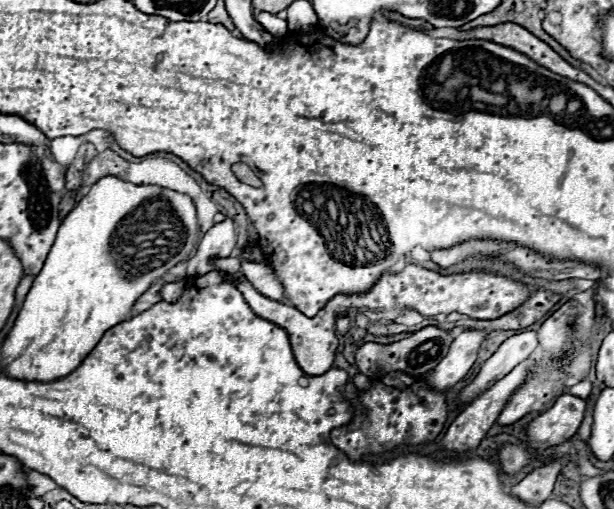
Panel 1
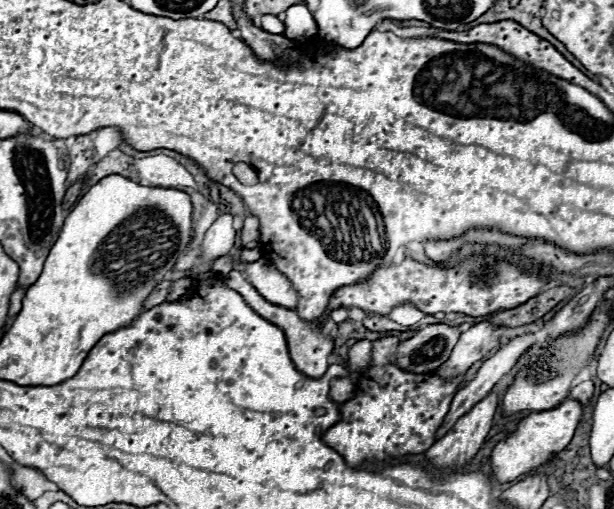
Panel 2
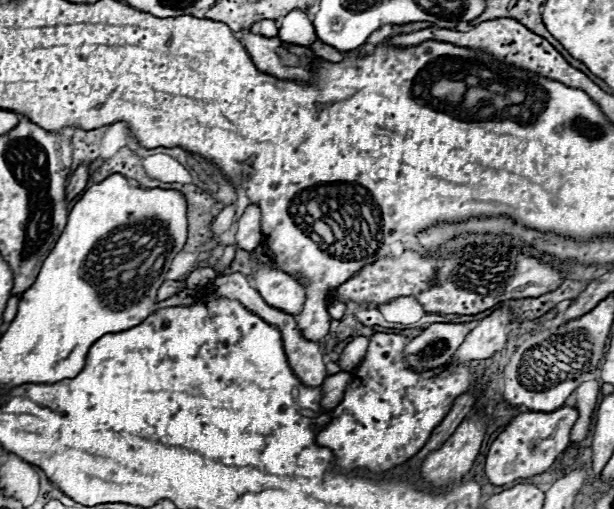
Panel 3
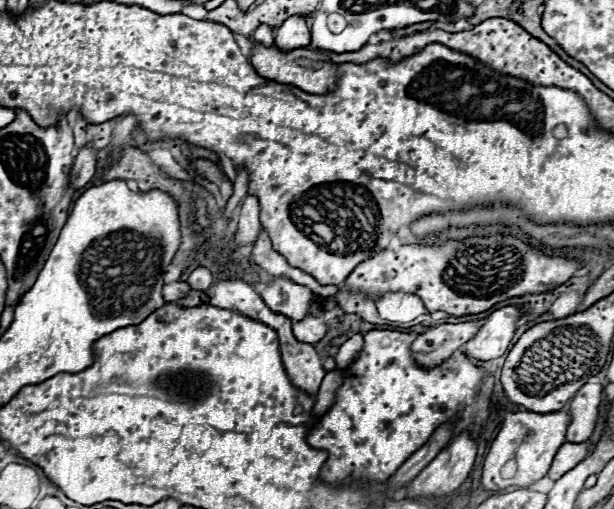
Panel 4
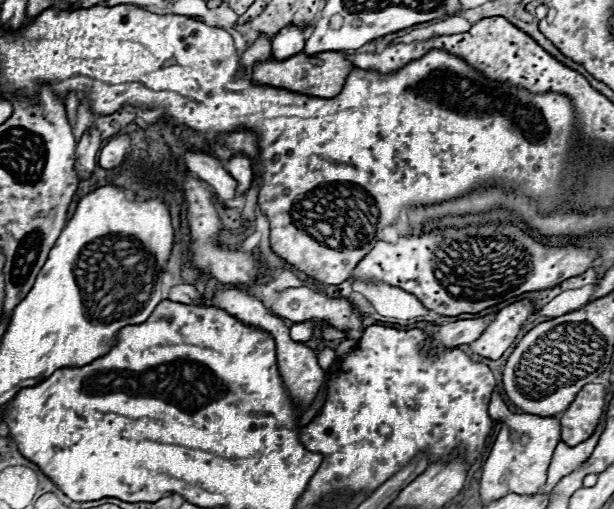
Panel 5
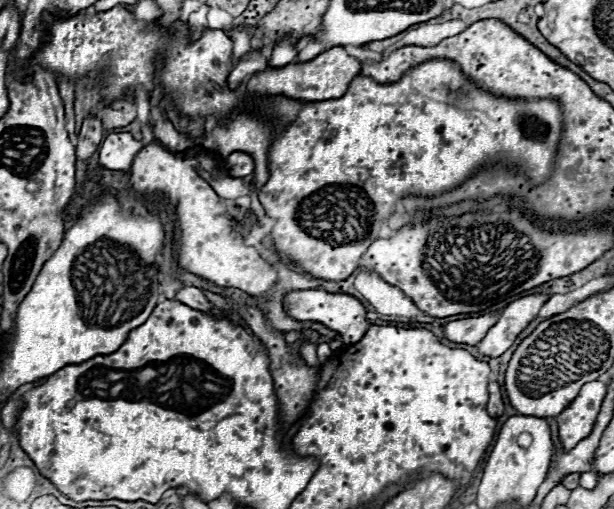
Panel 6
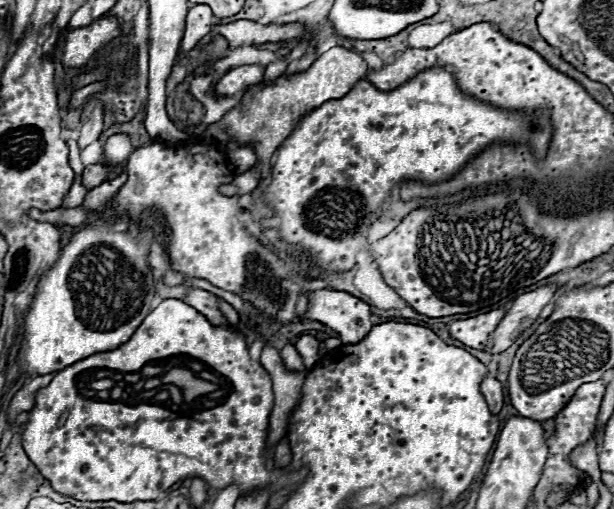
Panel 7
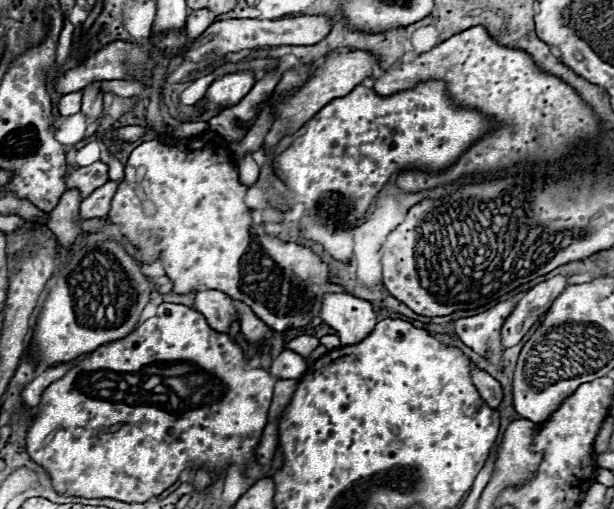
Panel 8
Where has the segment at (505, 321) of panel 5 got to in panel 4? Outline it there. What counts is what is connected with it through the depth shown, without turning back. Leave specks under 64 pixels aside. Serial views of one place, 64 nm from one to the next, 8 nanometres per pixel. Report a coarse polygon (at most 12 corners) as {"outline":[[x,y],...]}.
{"outline":[[516,306],[494,310],[462,346],[464,356],[492,360],[508,350],[524,316]]}

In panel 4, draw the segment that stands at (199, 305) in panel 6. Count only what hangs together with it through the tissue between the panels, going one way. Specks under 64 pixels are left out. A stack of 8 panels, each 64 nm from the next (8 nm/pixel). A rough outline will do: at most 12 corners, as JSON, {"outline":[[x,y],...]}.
{"outline":[[172,282],[162,288],[162,298],[174,302],[190,292],[186,282]]}

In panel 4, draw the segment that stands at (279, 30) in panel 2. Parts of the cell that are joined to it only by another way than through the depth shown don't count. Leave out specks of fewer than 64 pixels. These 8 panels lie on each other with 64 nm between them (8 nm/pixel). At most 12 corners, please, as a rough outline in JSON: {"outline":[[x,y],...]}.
{"outline":[[262,24],[252,32],[260,44],[274,44],[274,28]]}

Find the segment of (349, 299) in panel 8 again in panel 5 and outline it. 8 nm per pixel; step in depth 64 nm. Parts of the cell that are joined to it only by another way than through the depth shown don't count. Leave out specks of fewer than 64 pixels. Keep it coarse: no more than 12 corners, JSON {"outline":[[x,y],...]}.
{"outline":[[306,286],[280,290],[272,310],[292,322],[324,320],[348,338],[364,332],[350,302]]}

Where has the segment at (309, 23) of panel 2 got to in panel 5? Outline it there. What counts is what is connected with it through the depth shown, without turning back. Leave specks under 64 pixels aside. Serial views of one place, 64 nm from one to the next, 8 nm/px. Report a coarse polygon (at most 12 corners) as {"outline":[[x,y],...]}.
{"outline":[[288,24],[272,38],[272,54],[286,60],[302,52],[304,30]]}

